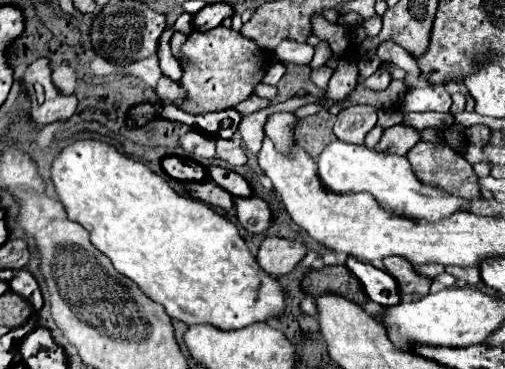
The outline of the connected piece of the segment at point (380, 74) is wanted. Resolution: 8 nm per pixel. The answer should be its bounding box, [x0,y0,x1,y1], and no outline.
[362,69,390,91]

